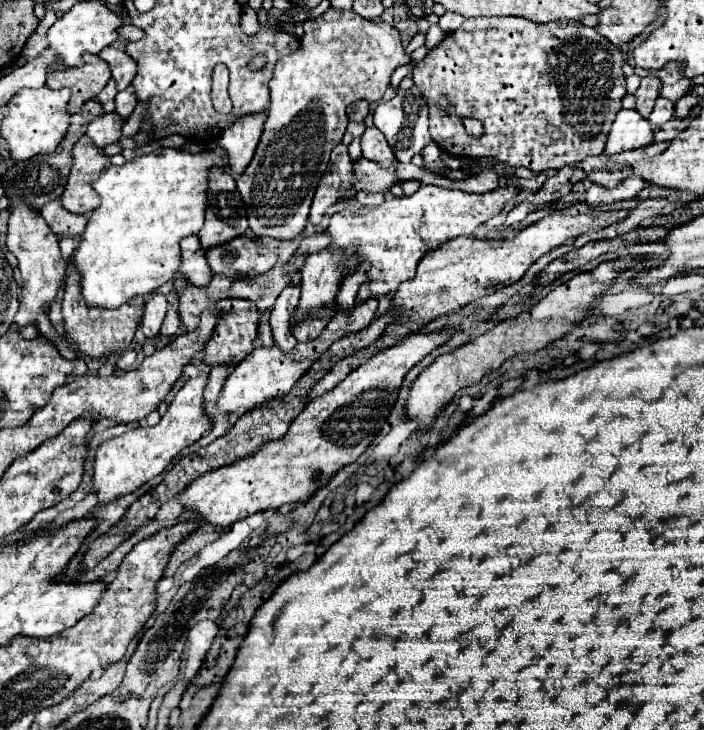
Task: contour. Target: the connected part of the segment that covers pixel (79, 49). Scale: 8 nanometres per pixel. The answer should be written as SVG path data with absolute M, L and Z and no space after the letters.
M78 1L70 11L56 19L56 23L48 29L48 49L52 49L68 67L82 63L84 53L100 53L104 47L112 45L118 39L118 27L122 19L104 7L100 1Z

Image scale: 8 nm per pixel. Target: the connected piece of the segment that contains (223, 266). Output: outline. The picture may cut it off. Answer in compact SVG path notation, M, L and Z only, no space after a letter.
M242 235L224 245L206 249L206 261L212 275L224 275L228 279L252 279L254 275L262 275L274 267L276 253L262 251L256 241Z

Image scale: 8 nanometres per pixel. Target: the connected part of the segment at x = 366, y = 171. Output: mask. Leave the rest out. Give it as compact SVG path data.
M362 157L354 165L354 191L358 191L358 189L382 191L382 193L390 191L392 185L402 183L402 179L398 179L398 175L396 175L396 167L398 167L398 163L382 167L380 163Z

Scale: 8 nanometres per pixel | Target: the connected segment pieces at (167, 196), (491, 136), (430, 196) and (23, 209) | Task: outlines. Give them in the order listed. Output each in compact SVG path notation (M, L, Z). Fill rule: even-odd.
M162 149L150 155L126 161L120 167L106 167L98 179L92 181L92 189L100 197L100 205L90 213L86 229L74 251L74 269L80 275L82 297L88 307L116 309L136 295L148 295L164 285L180 267L180 241L188 235L196 235L204 223L206 209L206 179L210 165L226 167L224 157L214 151L186 153L176 149Z
M512 15L510 17L474 17L474 19L466 19L460 29L448 33L438 47L430 49L428 55L420 63L414 65L412 79L414 79L414 85L420 89L420 93L426 99L428 105L434 103L434 107L436 107L438 95L442 95L442 93L450 95L450 105L453 105L450 111L438 111L438 107L430 111L430 135L440 145L442 151L452 153L452 155L460 155L460 157L490 157L492 155L498 161L504 161L512 167L526 167L526 169L532 169L532 171L546 171L546 169L560 169L564 165L572 165L576 161L582 161L588 155L600 155L604 151L604 143L606 143L606 135L610 131L610 123L614 121L614 115L622 109L620 99L626 93L622 63L624 63L624 55L618 47L614 47L606 37L596 33L592 27L586 27L578 21L534 23L530 19L520 19L520 17L512 17ZM465 117L476 117L476 119L482 121L482 125L484 125L484 137L482 139L472 139L470 135L466 135L466 130L461 121L461 118Z
M422 185L410 197L394 197L378 207L360 207L334 213L330 217L324 235L330 239L330 247L348 249L356 243L352 255L344 255L340 261L340 279L352 275L362 263L368 263L368 281L374 295L394 293L402 281L416 275L416 265L422 255L450 239L470 235L478 225L498 215L502 207L518 193L516 185L500 185L488 193L466 193L458 189L442 189L436 185Z
M12 199L12 213L8 219L8 233L6 233L6 247L12 251L18 259L18 269L22 275L22 287L20 287L20 309L14 317L14 321L20 327L36 327L38 315L46 313L46 309L56 299L62 281L66 277L68 261L60 253L60 239L58 235L48 227L48 223L40 217L40 213L32 207L26 207L22 199Z

